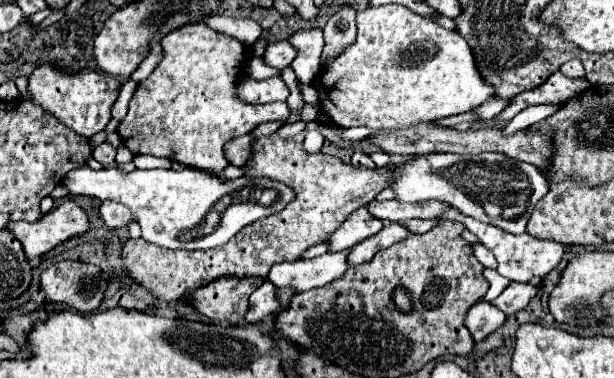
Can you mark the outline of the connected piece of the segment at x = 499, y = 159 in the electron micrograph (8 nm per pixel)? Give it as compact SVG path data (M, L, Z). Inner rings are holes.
M431 153L413 157L399 165L391 189L399 201L417 203L437 199L463 211L469 217L491 223L509 233L523 233L537 201L549 191L547 179L531 163L513 161L501 153L479 153L479 155L453 155L453 153ZM487 205L495 207L495 215L487 213Z

